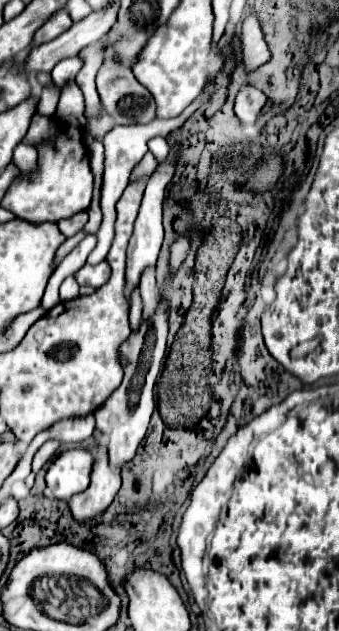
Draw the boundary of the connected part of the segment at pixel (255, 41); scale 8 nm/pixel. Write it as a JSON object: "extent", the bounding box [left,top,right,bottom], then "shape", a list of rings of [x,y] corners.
{"extent":[241,16,269,70],"shape":[[[249,16],[243,22],[241,48],[243,48],[243,62],[245,62],[247,70],[253,70],[269,60],[269,48],[263,40],[263,32],[261,32],[259,20],[255,16]]]}

